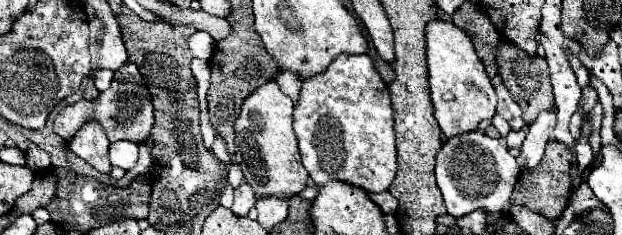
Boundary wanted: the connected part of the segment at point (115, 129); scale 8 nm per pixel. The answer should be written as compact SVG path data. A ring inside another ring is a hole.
M124 65L114 73L114 81L110 85L108 91L98 93L98 97L94 101L88 99L80 99L74 105L64 107L58 117L54 119L54 131L70 143L70 139L80 131L82 125L86 125L86 121L96 121L98 125L102 125L102 129L106 131L110 143L116 141L132 141L132 143L144 143L150 135L150 129L154 125L154 105L152 105L152 97L148 93L148 87L144 83L138 83L136 79L138 71L134 65Z

